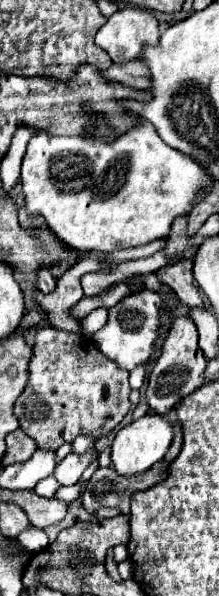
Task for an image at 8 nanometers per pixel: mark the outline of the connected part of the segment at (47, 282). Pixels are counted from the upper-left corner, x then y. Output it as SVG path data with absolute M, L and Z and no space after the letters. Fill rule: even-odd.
M41 268L41 270L37 272L37 288L39 288L43 294L49 294L49 292L55 290L55 278L53 278L53 274L51 274L49 270Z

